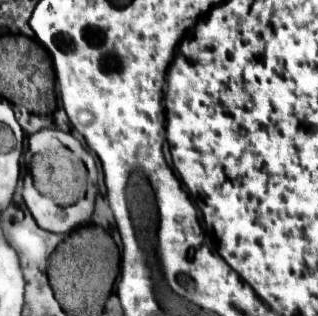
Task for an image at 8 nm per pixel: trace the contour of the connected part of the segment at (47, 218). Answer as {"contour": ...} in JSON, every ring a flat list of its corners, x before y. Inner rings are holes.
{"contour":[[24,178,24,186,22,186,22,198,28,206,28,210,32,212,34,220,38,222,40,228,48,230,48,232,56,232,56,234,68,234,84,224,90,222,90,216,94,212,94,198,96,198,96,190,92,194,86,194,84,200,76,202,70,208,60,208,58,204,54,204,54,200,48,200,48,196,42,196,34,184,32,178]]}

